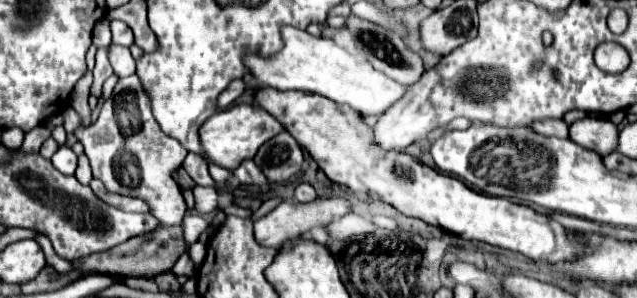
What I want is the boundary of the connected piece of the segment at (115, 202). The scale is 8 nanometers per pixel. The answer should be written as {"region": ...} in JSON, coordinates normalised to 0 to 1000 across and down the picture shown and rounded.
{"region":[[[146,601],[143,614],[143,634],[152,648],[152,661],[159,661],[159,674],[190,701],[190,708],[212,708],[212,715],[234,715],[234,688],[224,674],[224,668],[215,668],[215,661],[199,661],[199,654],[184,654],[184,648],[174,648],[165,634],[165,621],[155,607],[155,601]]]}

